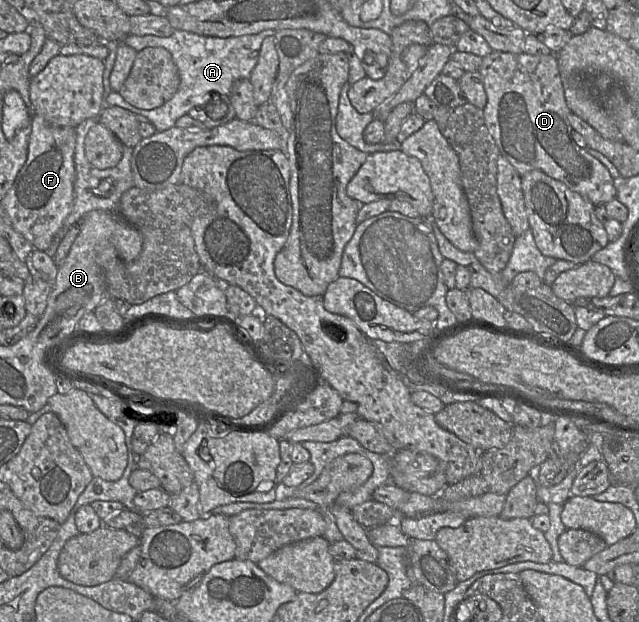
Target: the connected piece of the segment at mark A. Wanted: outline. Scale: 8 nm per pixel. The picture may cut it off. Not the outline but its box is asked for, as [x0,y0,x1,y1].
[106,29,277,132]

